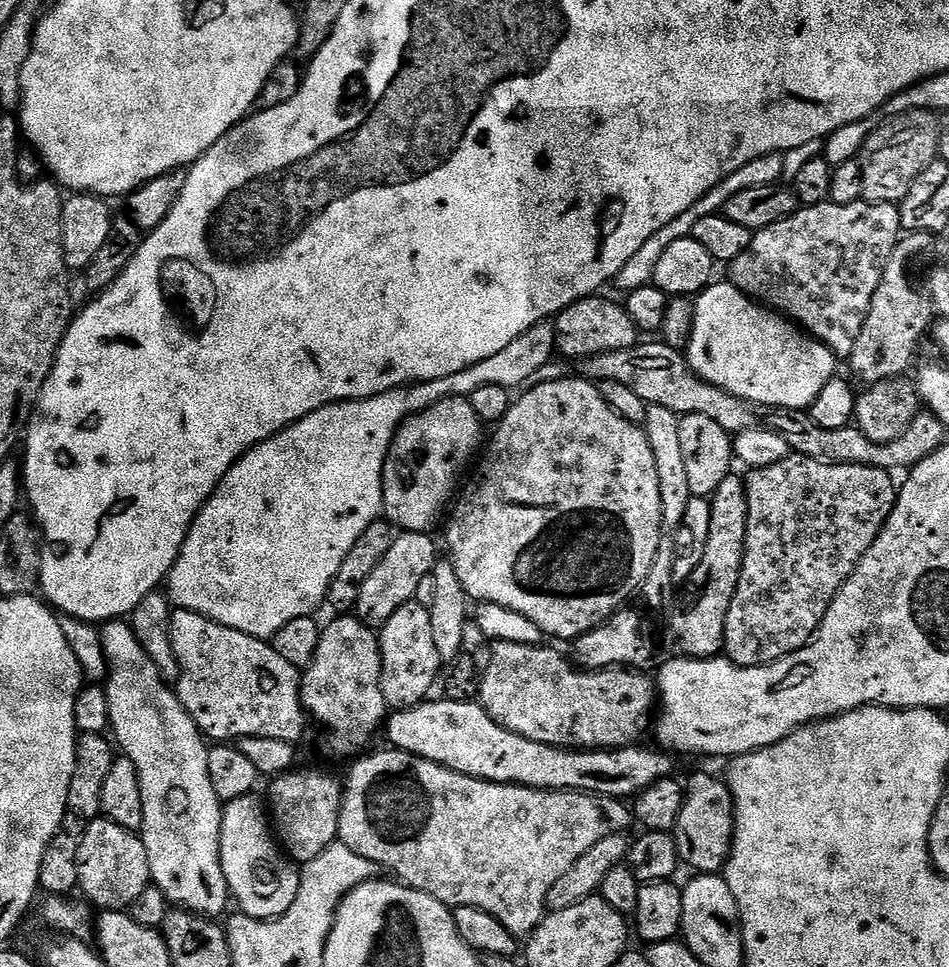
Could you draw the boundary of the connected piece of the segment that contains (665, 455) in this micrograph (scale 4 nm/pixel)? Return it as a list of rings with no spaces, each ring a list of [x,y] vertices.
[[[649,404],[642,425],[646,438],[650,442],[650,450],[654,450],[654,466],[658,466],[658,490],[662,490],[662,530],[658,542],[658,554],[654,558],[654,566],[650,570],[650,574],[644,579],[642,589],[642,597],[644,596],[645,602],[648,603],[648,608],[652,611],[657,625],[651,624],[642,613],[635,612],[632,606],[613,612],[603,624],[592,628],[583,636],[576,637],[571,645],[571,648],[573,647],[571,655],[574,657],[575,663],[585,670],[617,666],[652,670],[665,659],[664,636],[660,633],[660,628],[667,629],[670,624],[666,609],[673,599],[672,571],[674,562],[672,559],[676,545],[676,532],[682,526],[682,518],[686,515],[686,506],[693,496],[686,479],[686,465],[682,463],[682,445],[678,439],[679,425],[680,417],[674,410],[666,410],[666,406],[657,404]]]

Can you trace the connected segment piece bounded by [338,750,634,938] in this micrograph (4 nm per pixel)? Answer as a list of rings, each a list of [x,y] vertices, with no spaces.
[[[387,751],[376,752],[373,756],[364,754],[351,761],[352,769],[349,770],[348,777],[343,777],[342,780],[339,843],[350,846],[354,854],[374,862],[381,869],[389,868],[393,877],[399,878],[409,888],[430,894],[449,910],[474,906],[478,910],[486,910],[486,914],[494,914],[494,918],[498,918],[498,922],[502,922],[502,926],[506,926],[506,930],[510,930],[510,934],[517,938],[531,936],[533,930],[544,921],[550,886],[554,886],[554,882],[558,882],[558,878],[562,878],[562,874],[566,874],[566,870],[570,870],[570,866],[574,866],[574,862],[578,862],[578,858],[582,858],[590,846],[602,842],[602,838],[615,832],[627,833],[628,827],[633,827],[634,824],[631,807],[623,799],[614,796],[595,796],[589,792],[550,792],[547,788],[523,788],[521,784],[495,784],[489,780],[458,774],[440,764],[411,756],[409,752]]]

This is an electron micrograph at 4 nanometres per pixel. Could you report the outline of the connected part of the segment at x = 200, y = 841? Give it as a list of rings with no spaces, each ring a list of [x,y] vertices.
[[[118,619],[105,623],[99,631],[108,664],[110,732],[115,743],[124,747],[123,755],[134,762],[142,786],[142,826],[138,835],[146,846],[151,883],[162,892],[169,905],[193,912],[195,916],[223,917],[229,911],[228,904],[230,908],[230,893],[220,861],[222,802],[210,783],[206,737],[182,706],[179,696],[160,675],[158,666],[154,666],[154,658],[142,650],[142,642],[138,642],[131,623]]]

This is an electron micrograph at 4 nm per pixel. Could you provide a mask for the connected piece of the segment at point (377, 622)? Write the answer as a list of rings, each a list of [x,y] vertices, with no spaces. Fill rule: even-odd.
[[[400,532],[394,546],[386,553],[386,558],[378,562],[374,574],[362,582],[362,594],[358,594],[355,615],[369,626],[382,626],[394,615],[398,606],[408,604],[415,598],[415,591],[422,578],[432,574],[436,567],[438,553],[433,537],[427,532]]]

